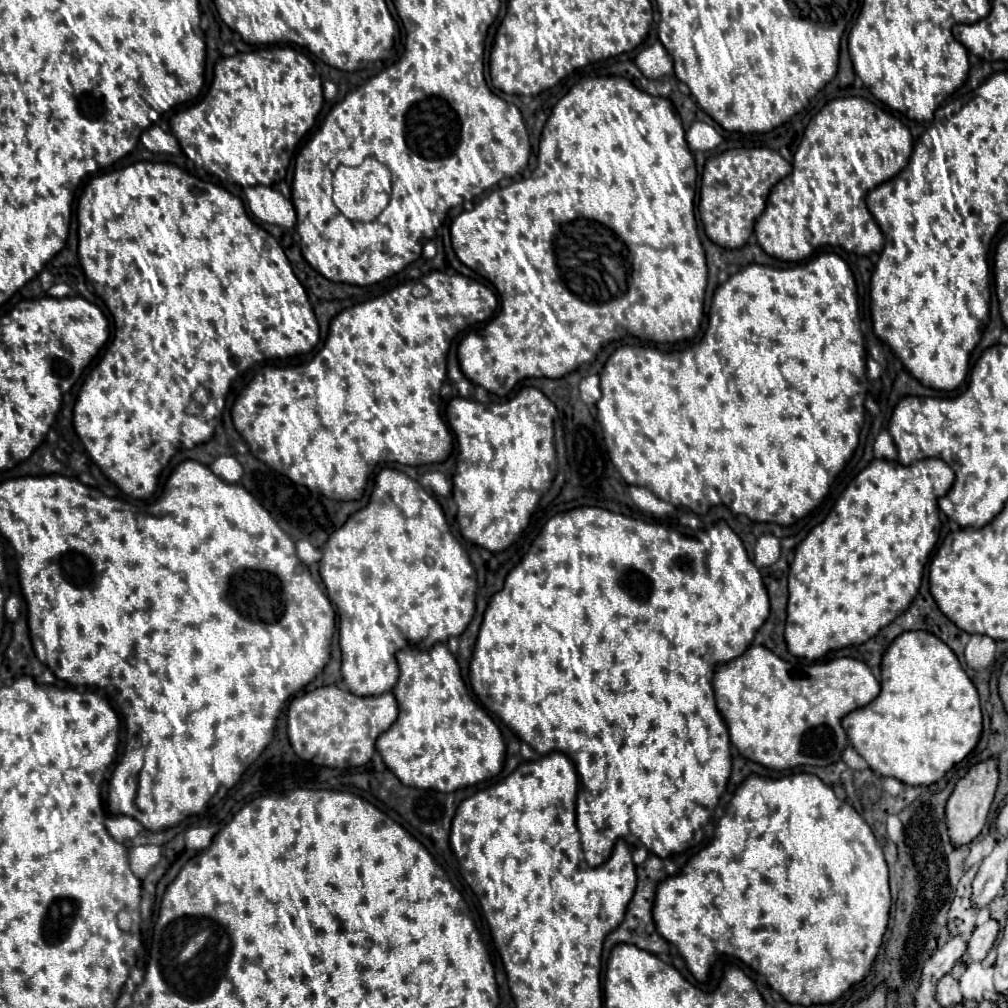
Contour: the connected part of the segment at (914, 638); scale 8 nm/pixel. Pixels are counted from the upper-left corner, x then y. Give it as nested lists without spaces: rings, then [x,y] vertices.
[[[927,631],[899,635],[881,663],[881,693],[867,707],[849,713],[843,729],[851,747],[881,777],[929,787],[961,763],[981,739],[979,695],[957,655]]]

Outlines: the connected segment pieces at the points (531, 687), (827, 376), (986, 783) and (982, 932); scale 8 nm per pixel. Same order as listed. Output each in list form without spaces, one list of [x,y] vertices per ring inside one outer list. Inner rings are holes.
[[[581,507],[549,519],[533,541],[527,557],[523,557],[523,561],[507,575],[503,591],[491,599],[479,629],[469,671],[469,679],[473,679],[471,687],[485,709],[501,717],[501,721],[539,755],[561,751],[575,763],[579,777],[577,829],[581,833],[585,861],[591,867],[605,863],[619,839],[633,849],[645,847],[649,853],[661,855],[661,859],[665,859],[665,855],[679,855],[705,839],[705,825],[711,821],[711,813],[727,791],[731,775],[731,741],[727,725],[715,707],[713,675],[721,665],[739,659],[753,645],[755,633],[763,627],[767,617],[769,597],[761,573],[749,561],[741,539],[727,527],[727,523],[715,525],[697,539],[685,539],[681,533],[667,529],[661,523],[645,523],[599,507]]]
[[[823,253],[791,269],[775,269],[753,263],[729,277],[727,283],[717,287],[709,313],[709,327],[697,345],[675,353],[661,353],[657,347],[641,345],[619,347],[607,359],[601,371],[603,397],[597,403],[597,419],[603,429],[603,441],[609,451],[609,457],[625,479],[625,483],[645,487],[653,491],[659,499],[675,507],[685,507],[697,515],[705,515],[715,505],[727,505],[735,515],[747,515],[755,523],[777,523],[789,527],[823,503],[831,483],[841,473],[841,469],[859,445],[859,433],[865,421],[865,359],[867,353],[863,333],[859,329],[855,279],[847,263],[839,255]]]
[[[993,759],[975,765],[973,769],[969,769],[969,773],[963,779],[957,781],[957,787],[951,793],[947,807],[945,807],[949,839],[953,839],[953,847],[963,847],[971,843],[975,837],[979,837],[987,821],[987,813],[989,813],[989,807],[997,789],[997,781],[999,781],[999,773],[997,773],[997,763]]]
[[[989,919],[987,923],[975,927],[975,931],[969,939],[969,945],[967,945],[967,955],[963,955],[961,961],[965,961],[967,965],[975,963],[975,961],[983,961],[985,955],[995,945],[995,939],[997,939],[999,931],[1001,931],[1001,925],[995,919]]]

